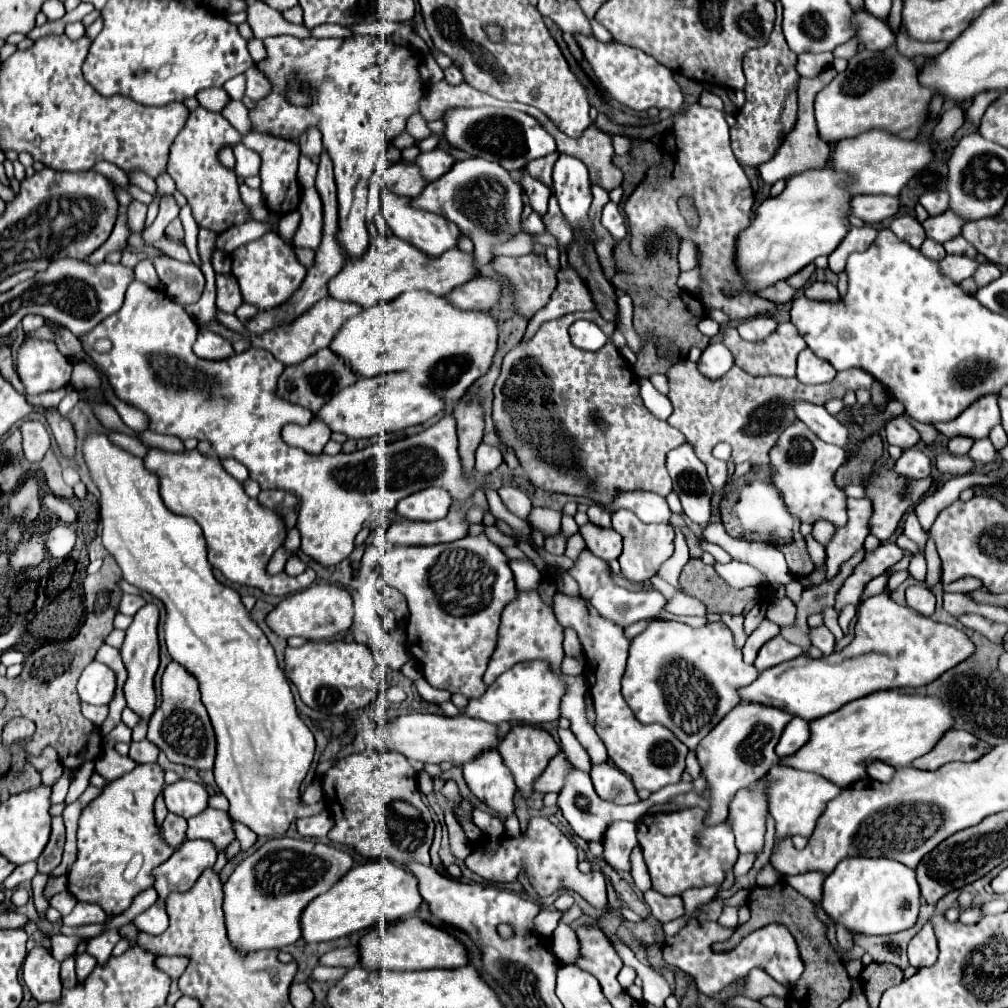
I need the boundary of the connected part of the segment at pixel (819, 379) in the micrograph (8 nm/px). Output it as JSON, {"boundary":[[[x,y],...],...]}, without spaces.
{"boundary":[[[810,349],[800,351],[798,355],[798,369],[796,377],[804,385],[822,385],[836,377],[836,371],[830,363],[818,359]]]}

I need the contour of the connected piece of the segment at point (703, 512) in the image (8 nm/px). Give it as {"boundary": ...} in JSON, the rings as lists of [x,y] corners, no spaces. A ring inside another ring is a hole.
{"boundary":[[[690,443],[672,449],[666,457],[666,467],[674,483],[674,491],[682,501],[684,513],[698,525],[710,521],[710,499],[714,489],[708,481],[704,463],[696,457]]]}

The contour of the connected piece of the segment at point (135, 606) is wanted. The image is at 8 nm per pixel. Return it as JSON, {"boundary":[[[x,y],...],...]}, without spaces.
{"boundary":[[[122,593],[122,599],[120,599],[120,607],[118,611],[124,613],[124,615],[134,615],[146,601],[140,597],[140,595],[130,595],[130,593]]]}

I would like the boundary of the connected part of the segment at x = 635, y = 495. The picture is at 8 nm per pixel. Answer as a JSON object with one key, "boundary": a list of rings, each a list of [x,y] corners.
{"boundary":[[[622,491],[608,505],[604,505],[610,513],[618,509],[634,511],[644,523],[668,523],[670,507],[662,495],[650,491]]]}

